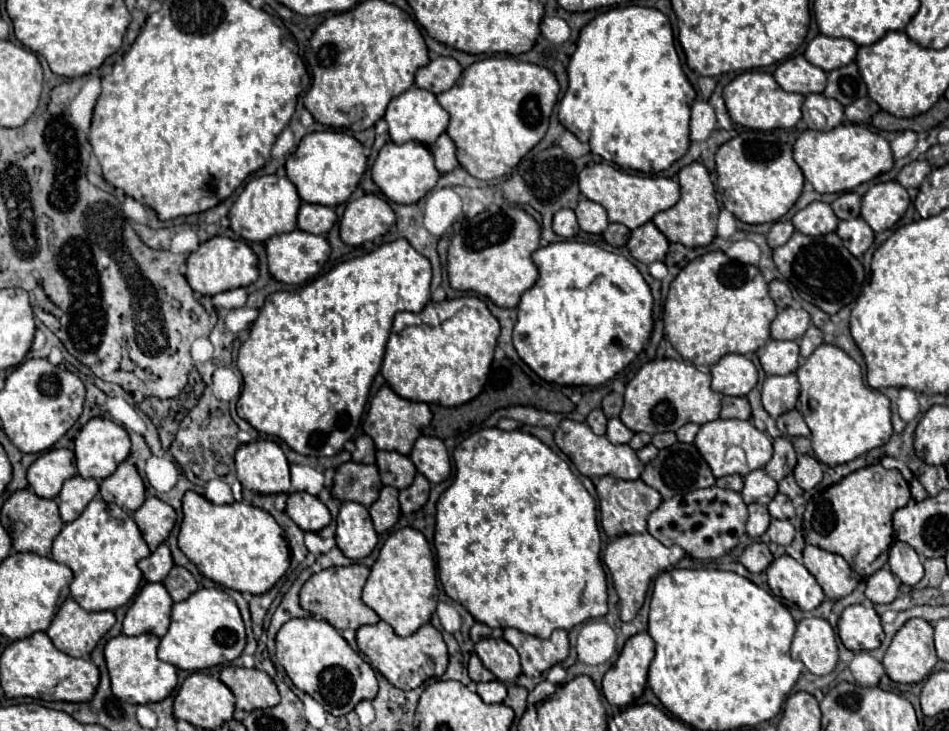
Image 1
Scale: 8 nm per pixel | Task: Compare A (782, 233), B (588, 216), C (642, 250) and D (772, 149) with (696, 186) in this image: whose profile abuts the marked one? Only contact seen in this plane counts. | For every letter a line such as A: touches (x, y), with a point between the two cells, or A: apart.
A: apart
B: apart
C: touches (660, 230)
D: touches (716, 193)

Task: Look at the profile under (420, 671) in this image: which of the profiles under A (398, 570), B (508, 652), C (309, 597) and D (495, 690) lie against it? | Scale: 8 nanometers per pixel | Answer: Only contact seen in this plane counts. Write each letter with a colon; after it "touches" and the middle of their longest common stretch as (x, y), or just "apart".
A: touches (396, 632)
B: apart
C: touches (367, 624)
D: apart

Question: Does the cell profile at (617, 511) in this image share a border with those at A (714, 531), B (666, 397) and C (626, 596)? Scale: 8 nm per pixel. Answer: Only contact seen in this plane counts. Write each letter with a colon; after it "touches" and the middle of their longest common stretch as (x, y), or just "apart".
A: touches (650, 513)
B: apart
C: touches (627, 534)

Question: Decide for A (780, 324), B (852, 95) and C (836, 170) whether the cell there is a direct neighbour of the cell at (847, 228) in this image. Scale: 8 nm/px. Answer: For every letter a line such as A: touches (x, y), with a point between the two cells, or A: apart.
A: apart
B: apart
C: apart

